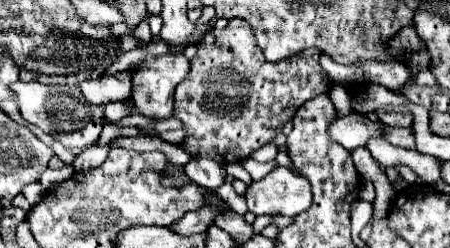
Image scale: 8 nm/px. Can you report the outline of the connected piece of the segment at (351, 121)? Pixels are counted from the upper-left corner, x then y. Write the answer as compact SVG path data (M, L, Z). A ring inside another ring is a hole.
M352 112L344 118L334 120L334 126L330 126L330 136L334 136L334 140L344 148L354 150L358 146L366 146L370 138L386 138L384 128L384 122L370 120L362 114Z

